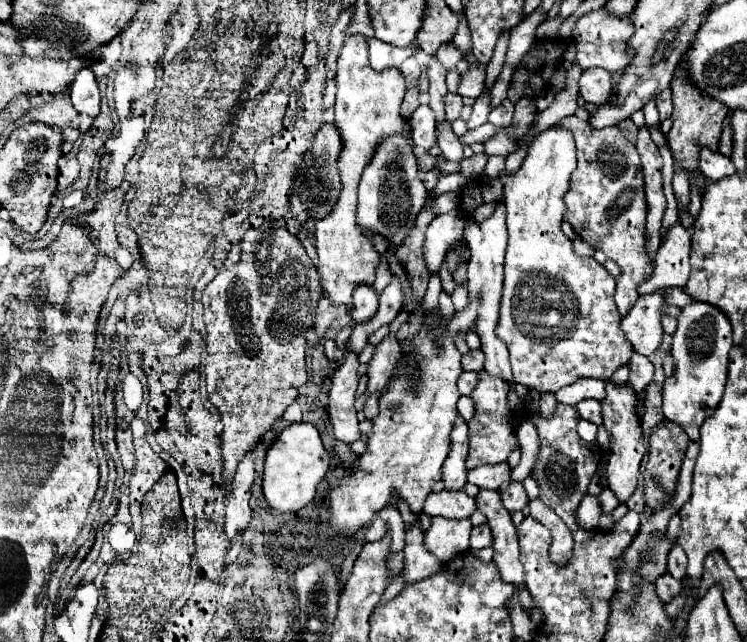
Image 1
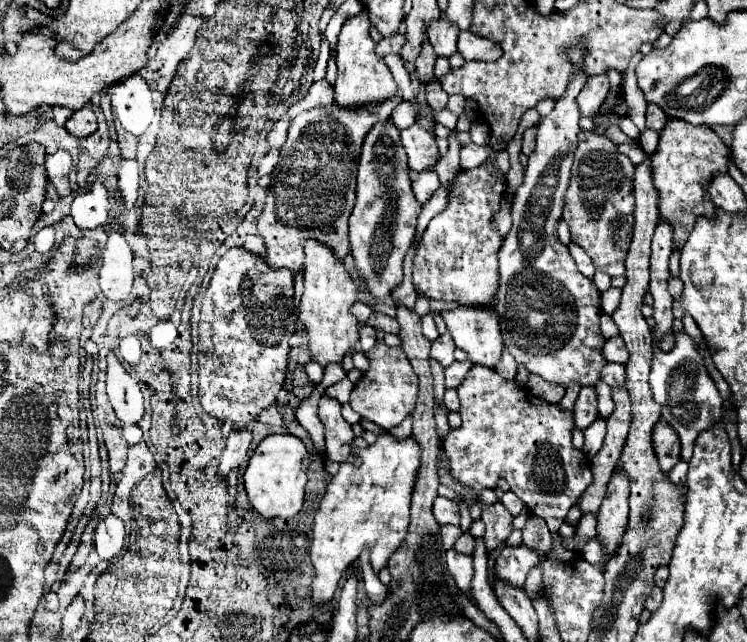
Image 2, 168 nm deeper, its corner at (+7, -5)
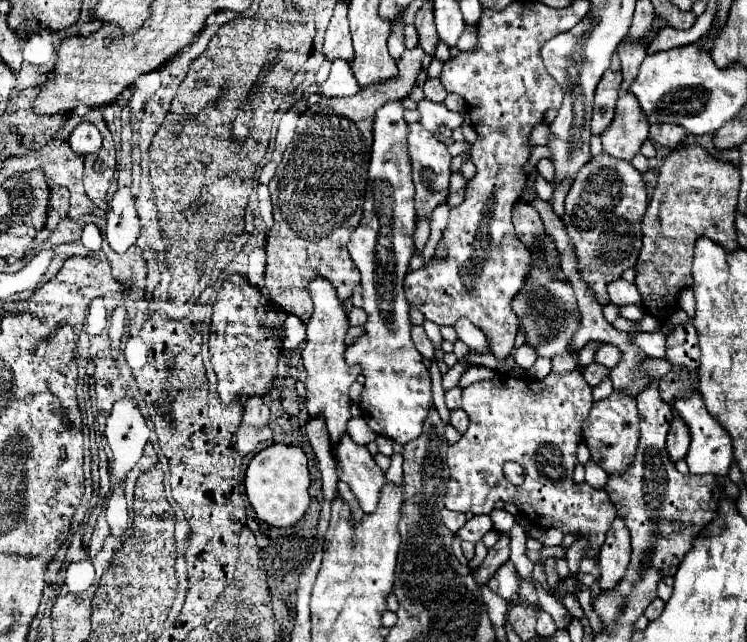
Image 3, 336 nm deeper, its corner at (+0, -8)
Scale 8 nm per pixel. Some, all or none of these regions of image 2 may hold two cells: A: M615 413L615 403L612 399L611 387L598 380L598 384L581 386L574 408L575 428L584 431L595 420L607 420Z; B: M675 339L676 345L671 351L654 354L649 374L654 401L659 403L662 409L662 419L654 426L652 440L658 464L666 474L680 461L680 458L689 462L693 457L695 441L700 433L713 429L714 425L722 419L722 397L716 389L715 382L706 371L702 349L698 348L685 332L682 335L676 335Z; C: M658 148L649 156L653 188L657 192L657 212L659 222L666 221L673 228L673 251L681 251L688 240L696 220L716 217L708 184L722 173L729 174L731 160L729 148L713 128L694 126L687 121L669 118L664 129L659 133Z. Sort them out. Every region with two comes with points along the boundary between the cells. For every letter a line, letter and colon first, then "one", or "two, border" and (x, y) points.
A: two, border (595, 385), (596, 416), (598, 418)
B: two, border (662, 419), (677, 434), (680, 444), (680, 457)
C: one

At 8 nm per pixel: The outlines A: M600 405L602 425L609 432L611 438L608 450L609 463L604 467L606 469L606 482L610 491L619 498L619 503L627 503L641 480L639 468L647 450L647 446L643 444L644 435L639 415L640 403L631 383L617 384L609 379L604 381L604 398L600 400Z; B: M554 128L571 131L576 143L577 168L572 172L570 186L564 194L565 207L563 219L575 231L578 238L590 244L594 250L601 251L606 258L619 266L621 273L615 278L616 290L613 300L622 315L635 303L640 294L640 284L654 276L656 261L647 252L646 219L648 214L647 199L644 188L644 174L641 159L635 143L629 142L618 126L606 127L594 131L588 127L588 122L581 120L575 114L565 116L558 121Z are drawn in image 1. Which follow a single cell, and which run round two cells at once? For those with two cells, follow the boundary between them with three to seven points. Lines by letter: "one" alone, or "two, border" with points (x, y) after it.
A: one
B: one

